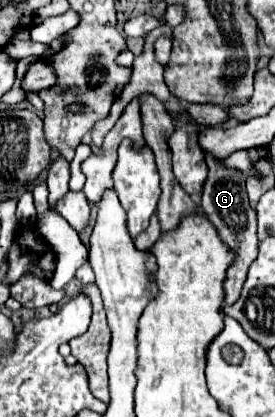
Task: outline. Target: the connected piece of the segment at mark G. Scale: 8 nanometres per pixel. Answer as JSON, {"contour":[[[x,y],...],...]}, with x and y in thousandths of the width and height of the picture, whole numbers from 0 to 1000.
{"contour":[[[753,374],[753,398],[760,398],[760,422],[745,432],[738,451],[738,484],[731,499],[760,532],[789,547],[804,576],[833,590],[833,600],[855,609],[847,633],[833,638],[833,652],[818,662],[818,729],[847,729],[869,715],[876,686],[898,667],[898,647],[913,628],[935,619],[935,523],[927,504],[905,494],[898,460],[891,460],[891,422],[869,408],[818,408],[804,398],[804,384],[782,384]]]}

